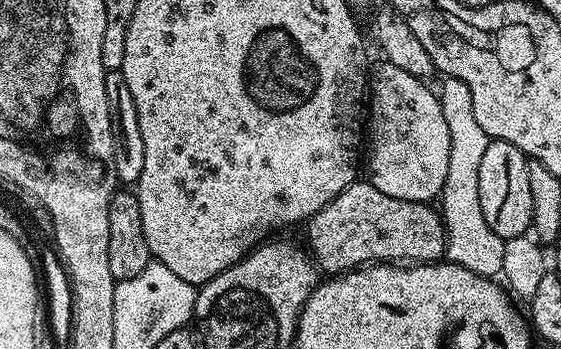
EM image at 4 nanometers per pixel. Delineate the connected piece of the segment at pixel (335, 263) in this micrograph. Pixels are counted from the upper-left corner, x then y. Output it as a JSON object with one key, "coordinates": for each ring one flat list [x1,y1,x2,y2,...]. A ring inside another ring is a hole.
{"coordinates":[[369,182,349,184,328,206,309,217,305,228,308,251,326,274,341,274,371,262,433,264,446,254,446,225,437,207,388,198]]}

